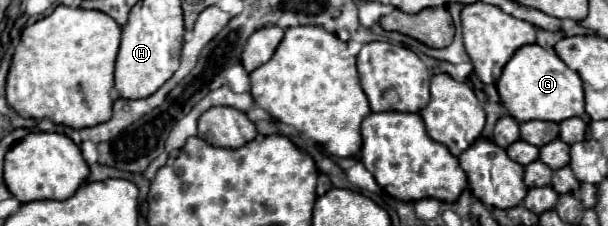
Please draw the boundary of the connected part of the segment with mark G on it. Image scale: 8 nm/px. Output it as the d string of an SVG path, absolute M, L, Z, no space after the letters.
M536 43L524 45L516 51L516 55L506 63L496 89L502 105L518 123L532 119L560 123L564 119L584 115L584 89L580 75L566 67L554 49L544 49Z

